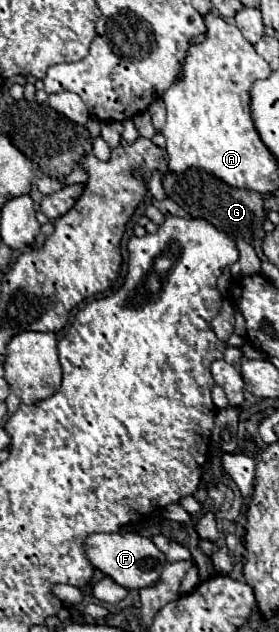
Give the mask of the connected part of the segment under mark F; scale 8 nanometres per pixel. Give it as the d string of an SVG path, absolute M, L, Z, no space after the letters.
M93 533L85 539L85 551L99 571L127 589L143 589L155 585L163 567L167 565L163 551L159 551L153 541L139 533Z

